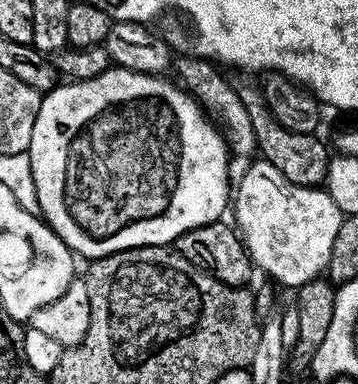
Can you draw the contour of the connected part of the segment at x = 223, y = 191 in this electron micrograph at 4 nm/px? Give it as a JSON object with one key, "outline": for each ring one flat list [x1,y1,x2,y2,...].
{"outline":[[111,66,106,73,89,79,64,81,41,98,38,117,34,117,34,133,30,133,27,154,30,169,34,173,34,187,39,203,39,214,52,232,67,245,73,256,84,261,101,259,132,247,163,247,175,244,182,233,198,229,207,223,217,222,224,210,230,207,230,183,228,187,228,159,230,148,221,128,211,123,204,114,205,108,183,86,164,75,150,75,146,71,131,71,125,67]]}

